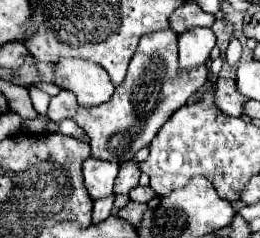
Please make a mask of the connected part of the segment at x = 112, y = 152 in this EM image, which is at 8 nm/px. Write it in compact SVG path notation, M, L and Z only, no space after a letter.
M157 31L155 35L145 35L129 63L127 75L121 85L117 85L113 97L97 107L79 107L75 95L63 89L59 95L51 97L47 117L49 119L73 119L89 137L91 157L123 163L129 161L139 149L147 147L155 133L163 127L177 107L185 105L187 99L197 93L207 81L205 65L189 71L181 71L177 63L177 43L173 41L173 31Z

